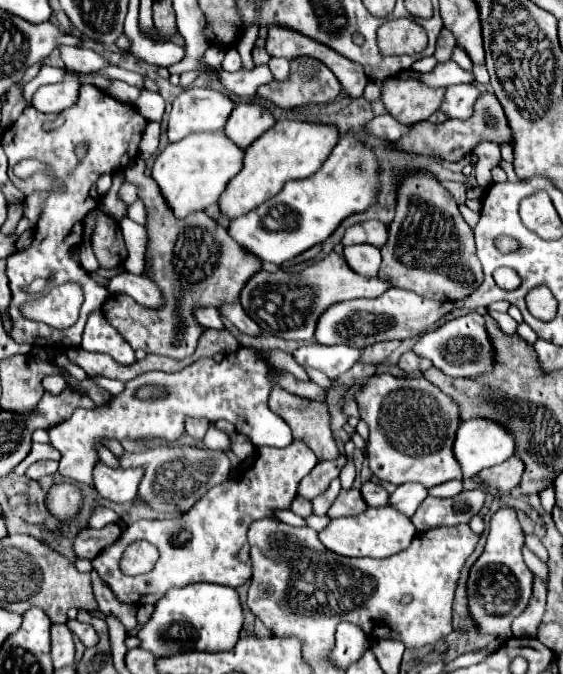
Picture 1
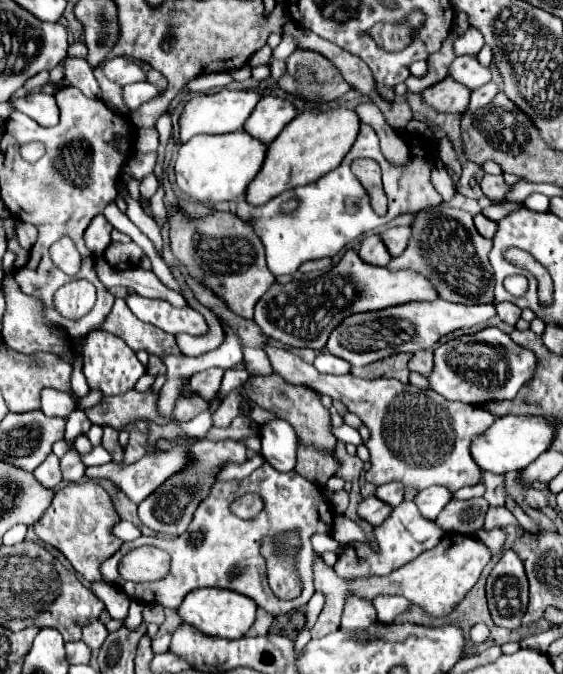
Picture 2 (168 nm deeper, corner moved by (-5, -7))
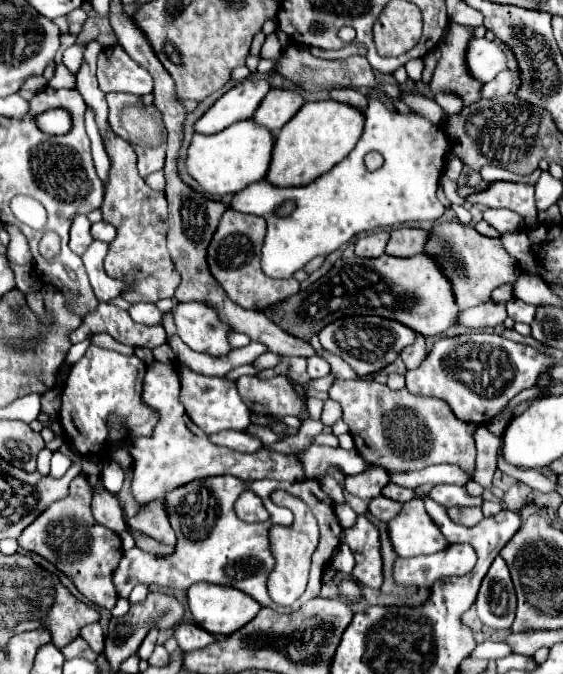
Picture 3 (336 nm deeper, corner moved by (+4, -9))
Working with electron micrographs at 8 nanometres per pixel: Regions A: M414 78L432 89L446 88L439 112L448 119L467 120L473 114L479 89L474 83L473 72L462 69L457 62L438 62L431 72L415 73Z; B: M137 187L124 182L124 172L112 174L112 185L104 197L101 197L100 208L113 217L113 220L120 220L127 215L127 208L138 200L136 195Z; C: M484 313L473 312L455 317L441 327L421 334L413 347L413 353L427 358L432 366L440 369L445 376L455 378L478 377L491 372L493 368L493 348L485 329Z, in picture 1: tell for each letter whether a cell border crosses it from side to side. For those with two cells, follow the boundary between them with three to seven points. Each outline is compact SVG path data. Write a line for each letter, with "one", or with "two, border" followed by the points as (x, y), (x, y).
A: two, border (473, 83), (455, 83), (450, 84), (446, 88)
B: two, border (123, 181), (120, 184), (117, 195), (126, 208)
C: one

